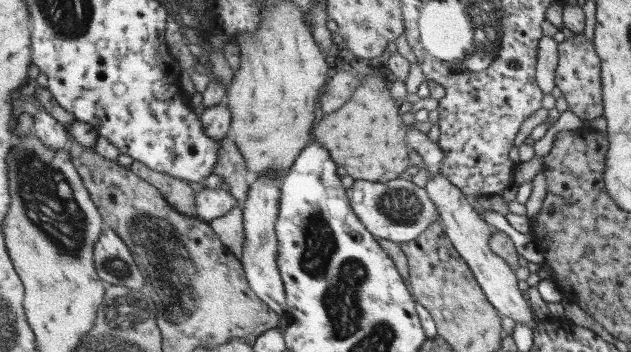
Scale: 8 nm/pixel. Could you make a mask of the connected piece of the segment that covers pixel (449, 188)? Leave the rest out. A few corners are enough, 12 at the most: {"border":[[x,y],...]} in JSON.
{"border":[[431,169],[426,190],[448,237],[500,314],[532,323],[515,269],[494,228]]}

